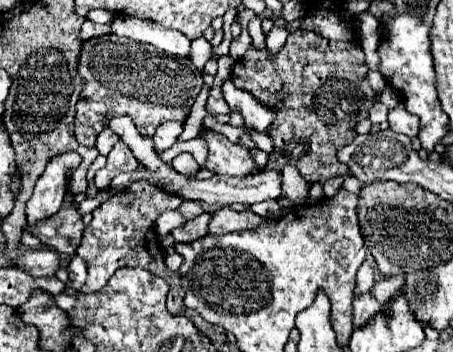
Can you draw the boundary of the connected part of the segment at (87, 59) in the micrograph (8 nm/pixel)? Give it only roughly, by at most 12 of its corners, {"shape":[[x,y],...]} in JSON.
{"shape":[[125,36],[81,44],[75,138],[129,114],[153,138],[203,88],[189,58]]}

